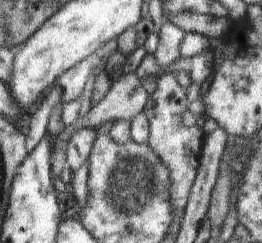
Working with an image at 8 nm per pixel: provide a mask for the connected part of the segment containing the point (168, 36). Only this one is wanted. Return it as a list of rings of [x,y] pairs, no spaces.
[[[163,20],[159,31],[159,41],[153,53],[159,67],[168,67],[180,59],[180,43],[186,33],[172,21]]]

